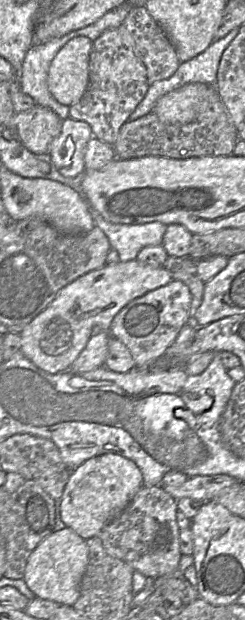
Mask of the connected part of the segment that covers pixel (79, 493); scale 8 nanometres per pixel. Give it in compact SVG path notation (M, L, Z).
M116 453L94 456L71 470L60 499L61 519L67 528L84 540L98 536L124 510L142 486L142 472L131 459Z

